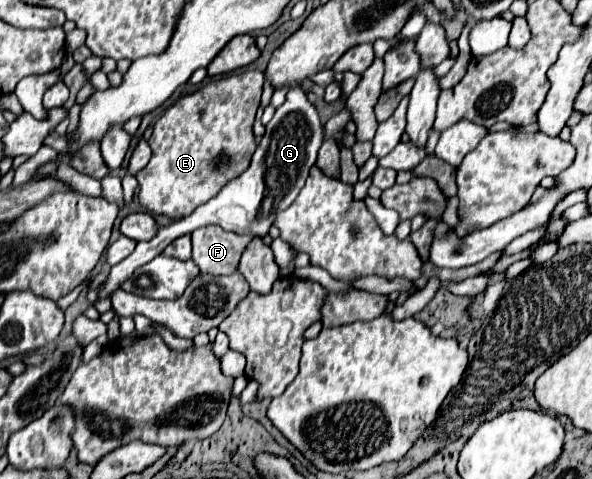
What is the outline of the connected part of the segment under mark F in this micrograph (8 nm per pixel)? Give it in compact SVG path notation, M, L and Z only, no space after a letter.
M198 228L192 232L192 260L204 274L231 274L238 269L240 256L250 240L252 236L224 232L222 228Z

